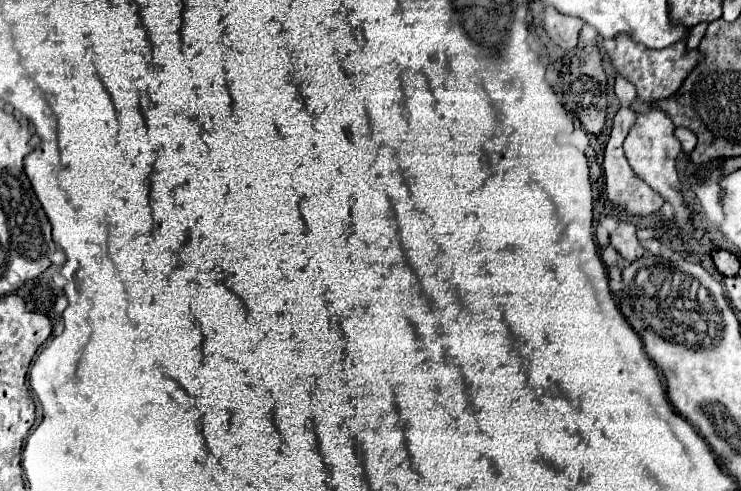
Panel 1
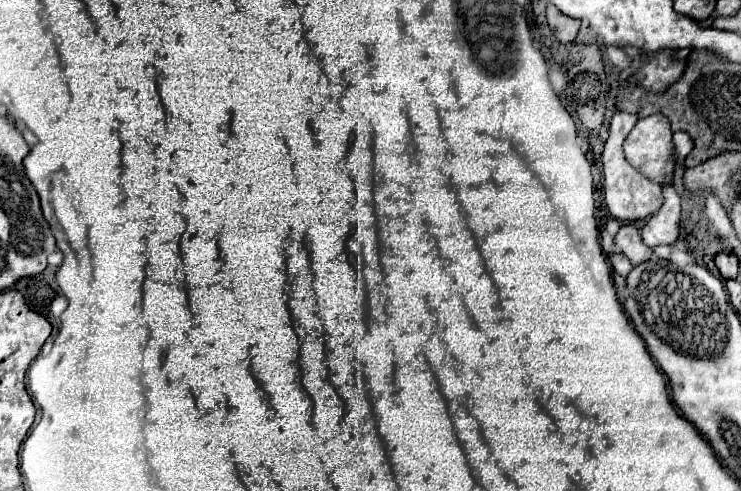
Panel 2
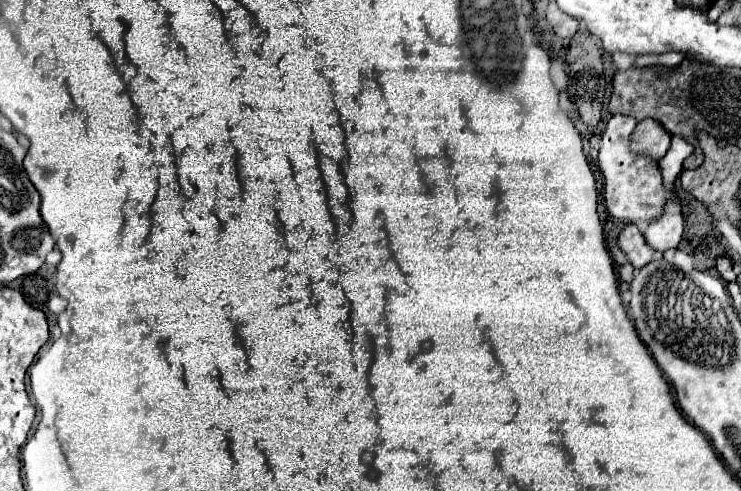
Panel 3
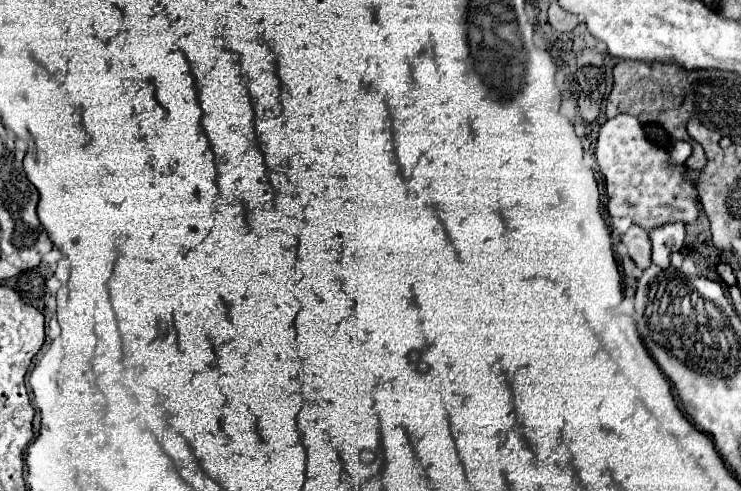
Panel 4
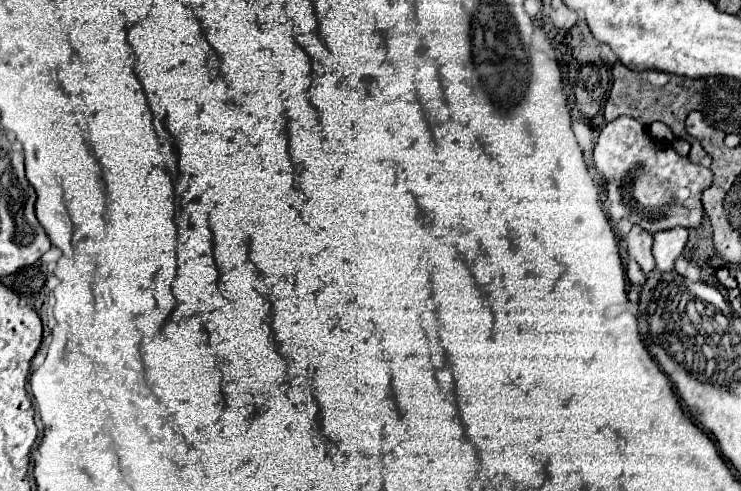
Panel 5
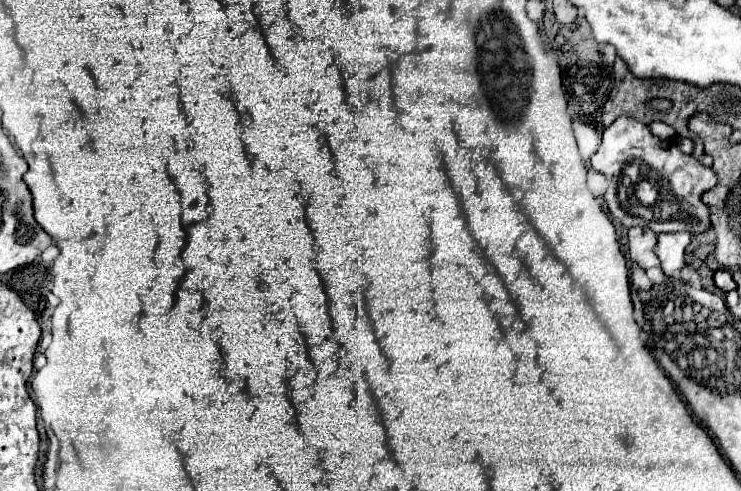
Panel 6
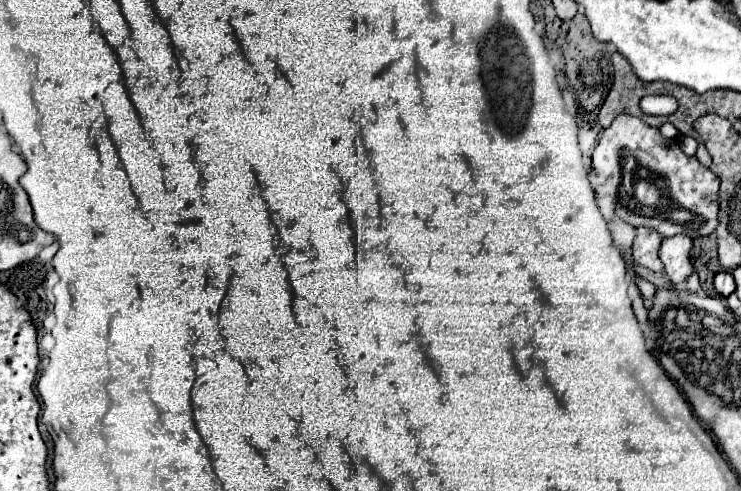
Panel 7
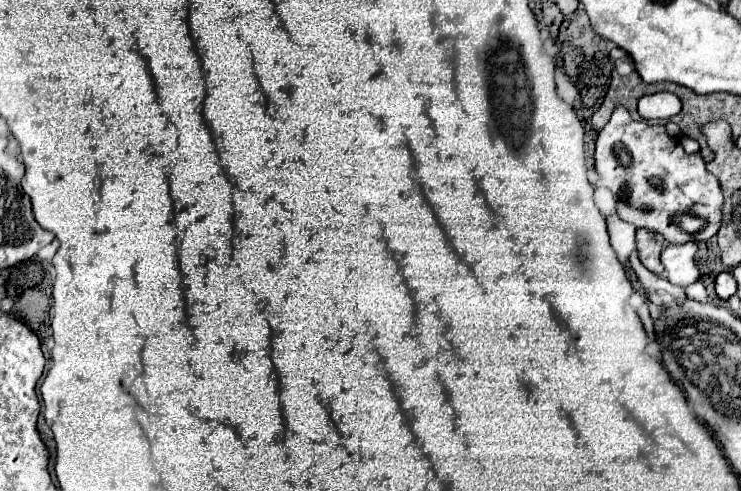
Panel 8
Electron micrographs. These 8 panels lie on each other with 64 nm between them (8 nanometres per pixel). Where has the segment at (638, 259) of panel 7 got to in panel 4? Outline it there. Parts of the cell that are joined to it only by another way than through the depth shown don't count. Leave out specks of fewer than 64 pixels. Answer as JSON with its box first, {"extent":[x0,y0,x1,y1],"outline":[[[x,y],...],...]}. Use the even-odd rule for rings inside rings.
{"extent":[622,224,652,270],"outline":[[[632,224],[628,228],[628,232],[622,236],[622,244],[628,248],[628,256],[634,260],[634,264],[640,270],[644,270],[644,268],[648,268],[652,264],[652,260],[650,260],[652,250],[650,250],[650,240],[648,240],[646,230]]]}

